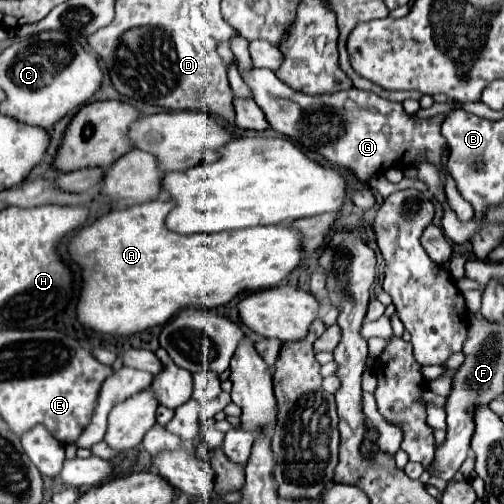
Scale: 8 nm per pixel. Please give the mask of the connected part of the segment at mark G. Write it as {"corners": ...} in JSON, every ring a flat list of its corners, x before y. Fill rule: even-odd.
{"corners":[[252,68,244,74,244,82,252,88,252,98,266,114,272,130,302,142,304,148,318,152,330,166,348,170,356,180,368,184,382,170,392,166,406,170,410,164,424,160,436,166,442,186,446,184,446,168,442,164,446,138,440,134,440,126,448,112,436,114,432,120,418,118,408,114,402,104,358,88,312,96,292,90,274,72,264,68]]}

